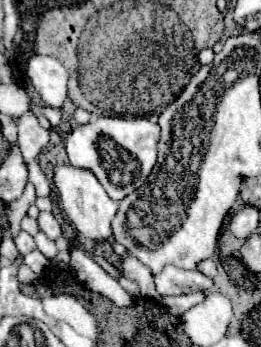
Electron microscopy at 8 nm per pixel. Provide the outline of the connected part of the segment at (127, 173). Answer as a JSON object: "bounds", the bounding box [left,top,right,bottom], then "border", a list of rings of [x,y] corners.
{"bounds":[66,116,160,202],"border":[[[100,116],[84,126],[76,126],[66,136],[66,154],[74,168],[88,168],[106,188],[108,196],[120,202],[146,182],[150,170],[156,164],[158,138],[160,126],[150,122],[148,118]]]}

